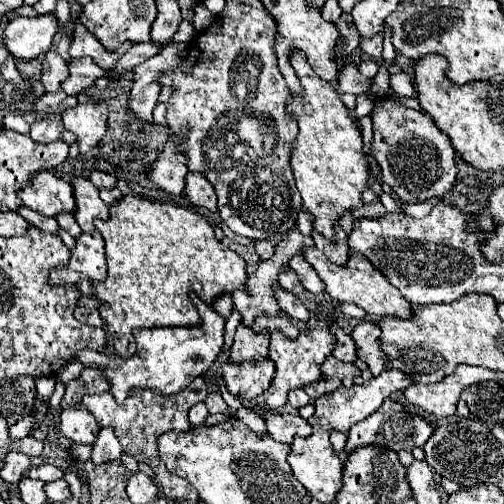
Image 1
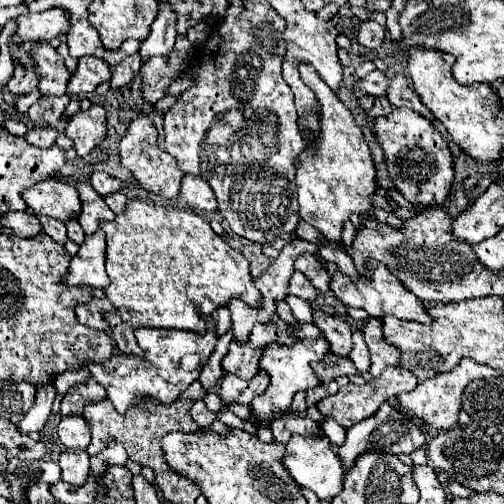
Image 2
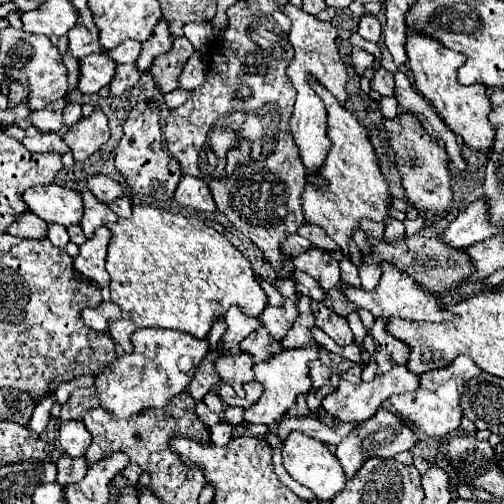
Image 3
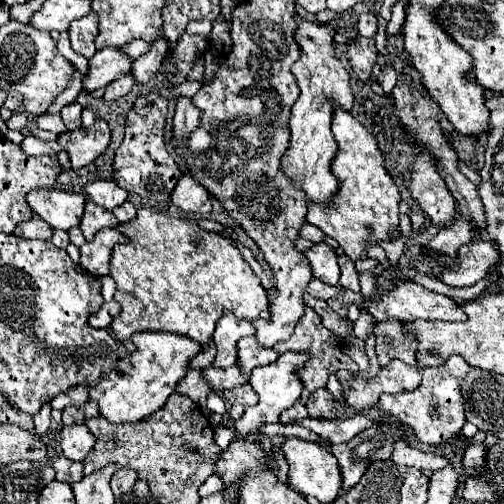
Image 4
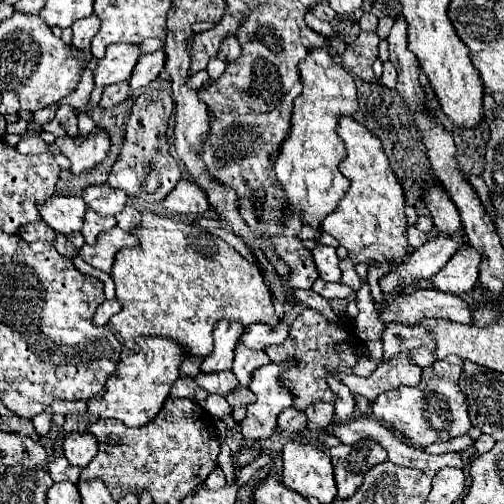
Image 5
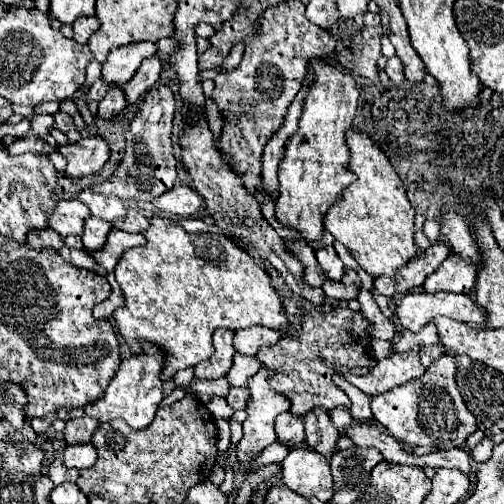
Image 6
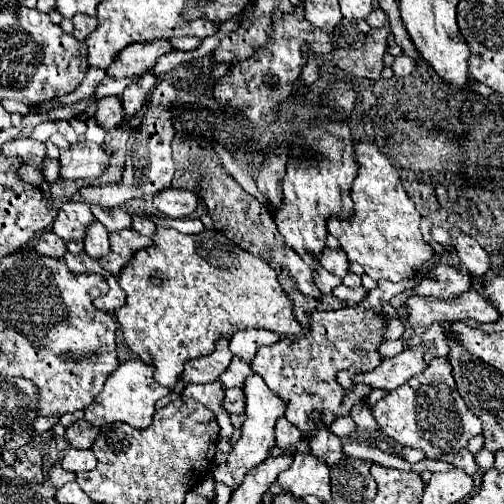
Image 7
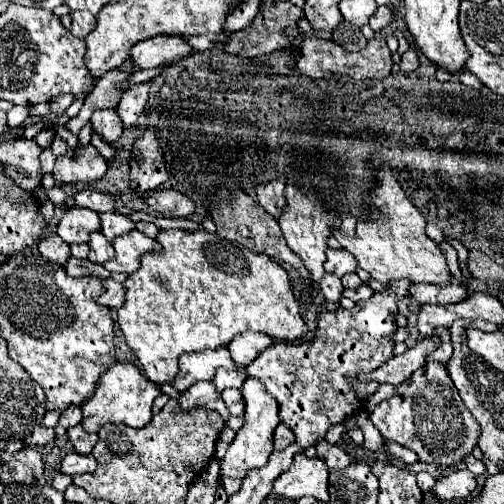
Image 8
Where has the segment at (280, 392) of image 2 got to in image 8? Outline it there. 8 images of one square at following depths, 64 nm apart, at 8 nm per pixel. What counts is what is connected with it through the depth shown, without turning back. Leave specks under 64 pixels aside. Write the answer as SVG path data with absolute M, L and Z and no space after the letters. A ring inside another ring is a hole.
M246 378L244 386L242 386L242 394L244 394L244 402L246 402L246 414L244 414L246 420L244 420L244 426L236 432L236 438L230 444L226 456L220 460L220 482L230 496L238 492L240 480L244 480L248 470L252 470L256 466L264 466L268 462L268 456L274 450L272 434L280 422L278 404L272 396L268 396L268 392L264 392L264 386L260 384L260 380Z

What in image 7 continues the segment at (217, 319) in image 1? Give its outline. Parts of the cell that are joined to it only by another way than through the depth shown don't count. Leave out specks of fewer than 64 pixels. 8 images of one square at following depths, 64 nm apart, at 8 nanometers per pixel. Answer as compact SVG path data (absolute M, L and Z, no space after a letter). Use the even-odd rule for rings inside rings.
M128 360L122 362L112 372L112 376L108 376L104 390L96 396L96 400L88 408L84 408L84 420L92 422L94 426L104 426L110 422L126 422L132 428L146 428L152 422L156 402L170 392L172 388L164 388L156 384L150 364L144 364L142 360Z

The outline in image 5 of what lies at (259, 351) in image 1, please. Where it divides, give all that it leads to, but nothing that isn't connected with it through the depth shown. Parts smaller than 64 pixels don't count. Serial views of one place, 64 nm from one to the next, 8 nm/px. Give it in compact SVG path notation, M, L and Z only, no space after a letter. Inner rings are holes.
M232 370L228 372L214 372L214 374L206 374L206 372L200 372L196 378L196 384L202 386L208 394L220 394L220 396L226 396L228 392L232 392L232 388L238 386L238 380L234 376Z

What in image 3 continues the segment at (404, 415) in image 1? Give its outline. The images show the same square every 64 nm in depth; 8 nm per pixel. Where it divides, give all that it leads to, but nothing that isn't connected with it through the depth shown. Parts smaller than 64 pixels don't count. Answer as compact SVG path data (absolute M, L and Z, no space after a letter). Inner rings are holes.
M378 408L378 412L372 418L356 424L356 428L336 446L336 456L338 456L346 476L352 478L358 472L358 468L364 464L364 460L368 460L372 456L380 456L380 458L396 456L398 452L412 450L412 446L416 442L418 442L418 438L414 436L414 432L408 428L408 424L402 418L392 414L388 408Z

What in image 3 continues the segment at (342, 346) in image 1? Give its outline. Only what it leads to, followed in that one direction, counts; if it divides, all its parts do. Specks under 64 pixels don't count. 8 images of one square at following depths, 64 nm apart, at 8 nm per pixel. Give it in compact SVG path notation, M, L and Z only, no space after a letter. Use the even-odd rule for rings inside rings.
M312 302L312 312L316 326L326 332L338 346L350 346L354 342L354 336L346 318L338 316L324 304L316 304L316 302Z

